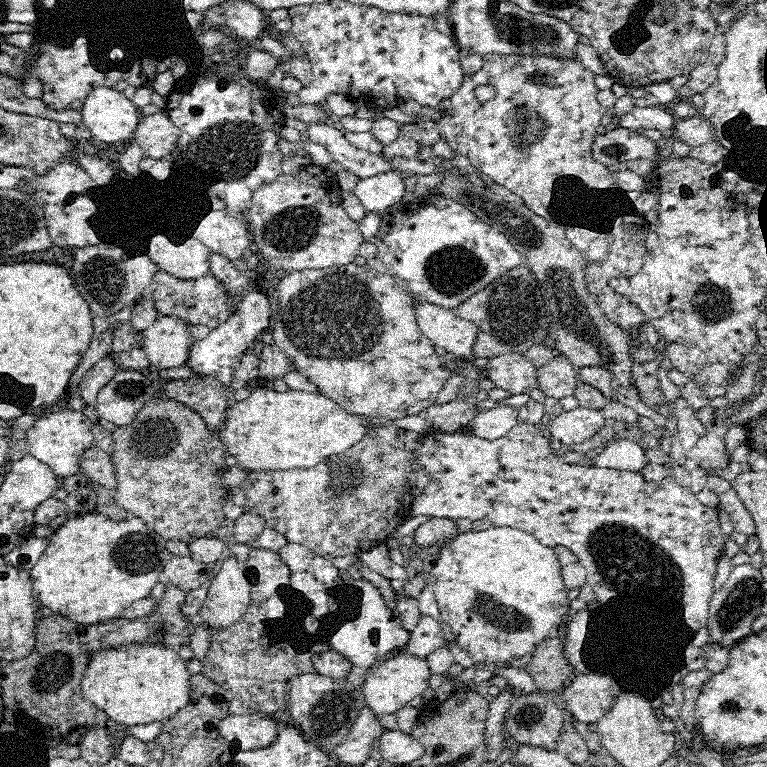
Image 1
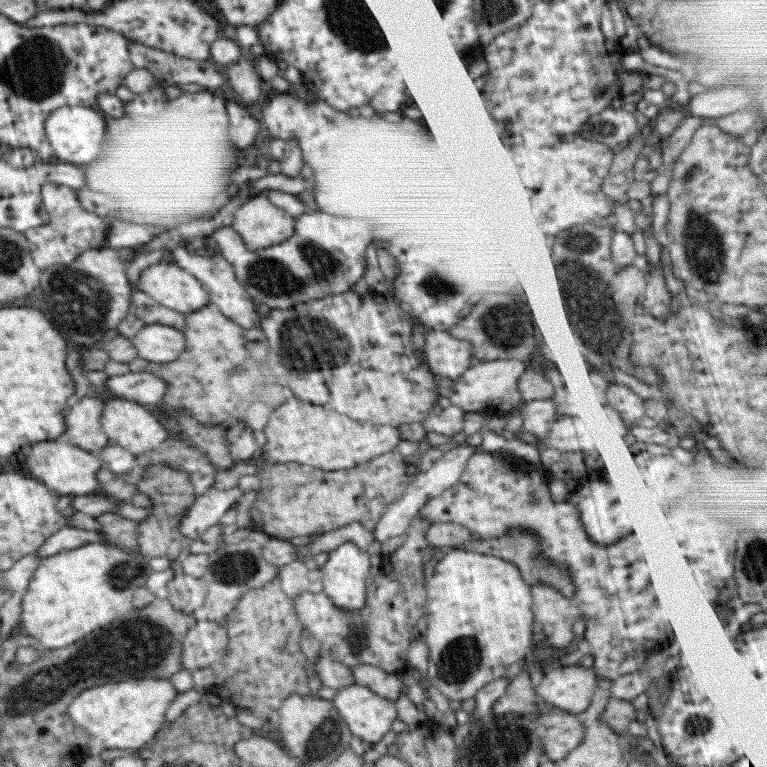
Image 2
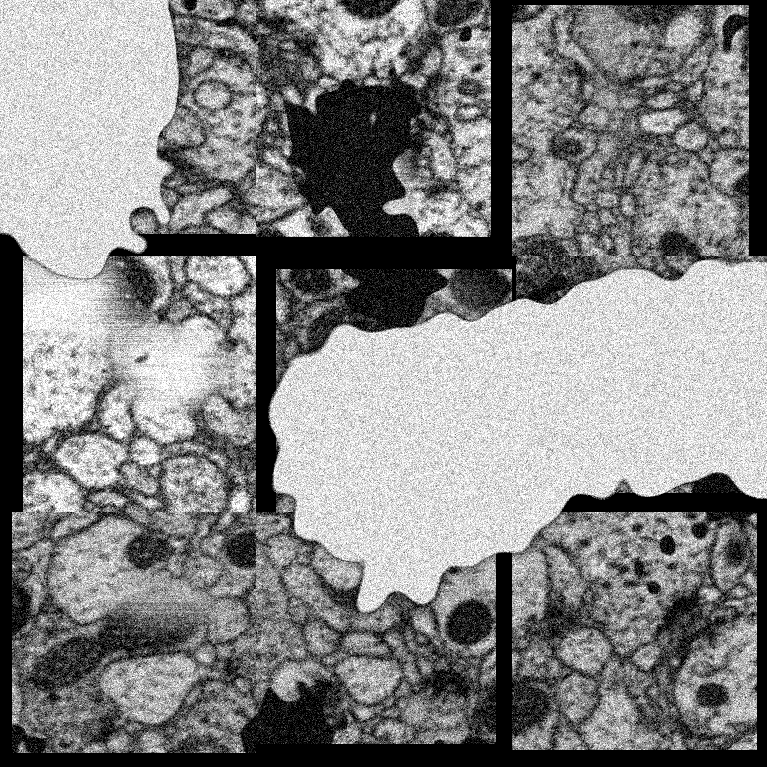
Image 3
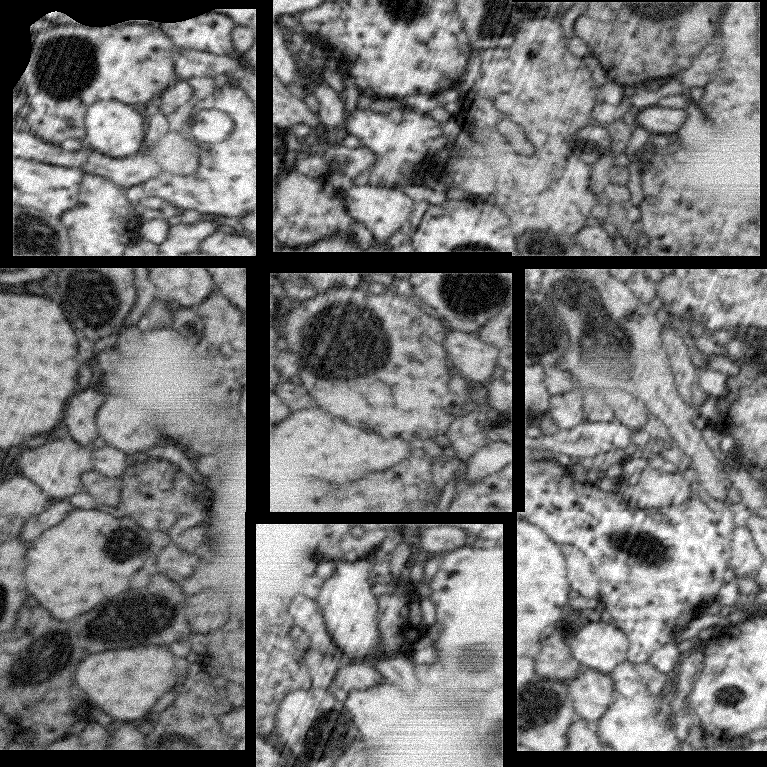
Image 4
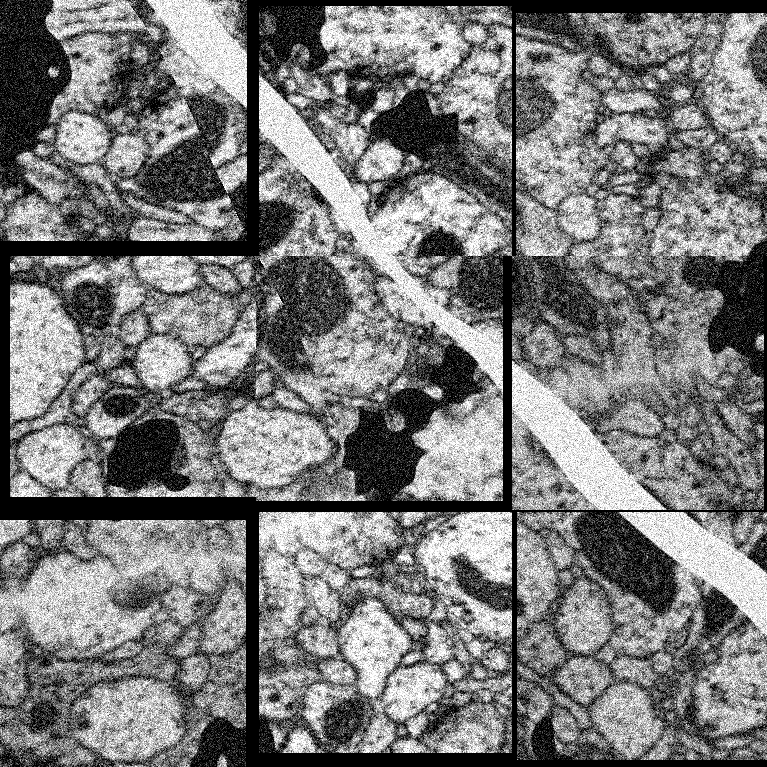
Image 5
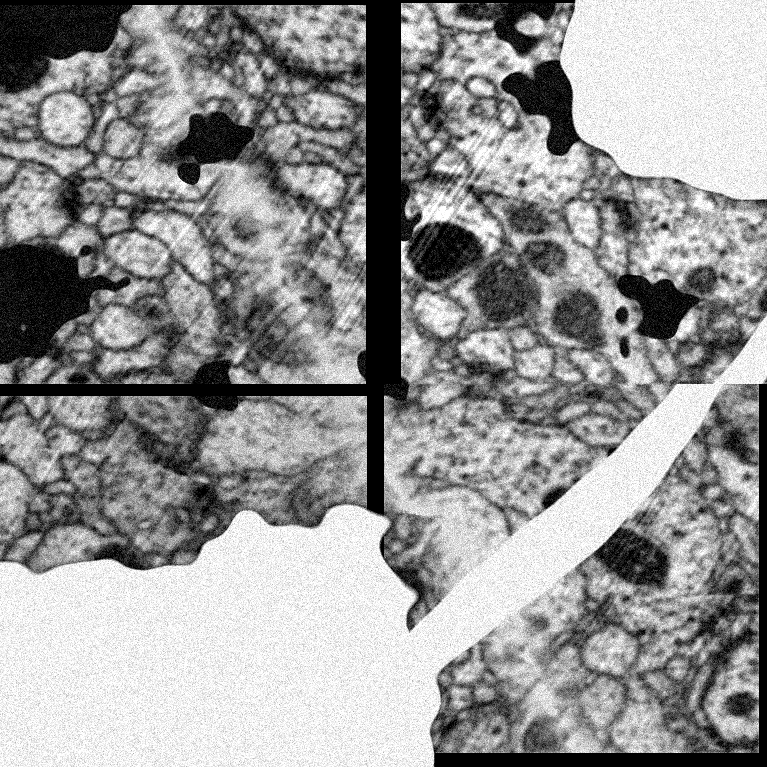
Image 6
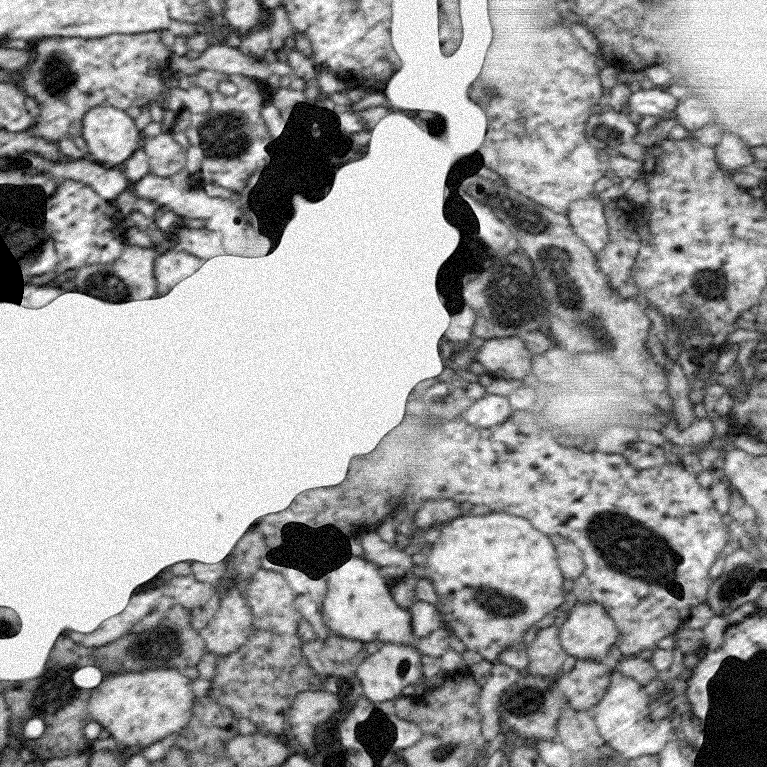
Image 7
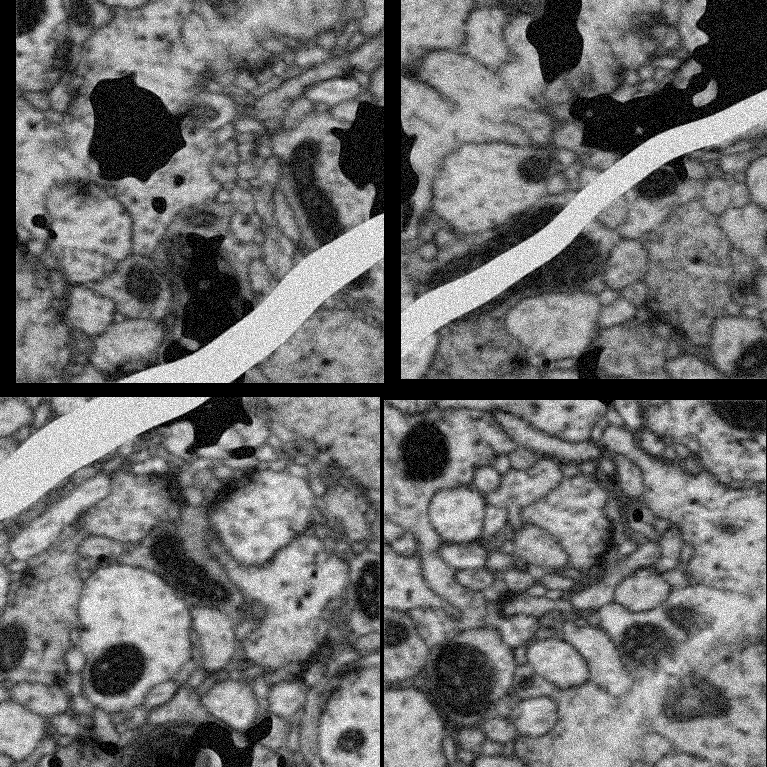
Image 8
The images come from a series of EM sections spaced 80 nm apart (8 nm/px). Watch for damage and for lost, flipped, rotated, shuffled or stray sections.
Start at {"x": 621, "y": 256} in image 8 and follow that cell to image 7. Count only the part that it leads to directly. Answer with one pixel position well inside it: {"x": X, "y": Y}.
{"x": 230, "y": 630}

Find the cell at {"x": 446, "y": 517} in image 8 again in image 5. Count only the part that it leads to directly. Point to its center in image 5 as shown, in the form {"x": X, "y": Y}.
{"x": 80, "y": 137}

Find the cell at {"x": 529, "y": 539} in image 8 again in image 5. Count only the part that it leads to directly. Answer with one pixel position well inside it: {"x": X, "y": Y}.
{"x": 127, "y": 154}

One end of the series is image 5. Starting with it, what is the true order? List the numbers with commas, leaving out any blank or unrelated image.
5, 1, 7, 6, 4, 3, 2, 8

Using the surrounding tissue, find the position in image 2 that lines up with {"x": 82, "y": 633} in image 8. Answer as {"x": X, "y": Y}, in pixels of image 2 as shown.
{"x": 429, "y": 623}

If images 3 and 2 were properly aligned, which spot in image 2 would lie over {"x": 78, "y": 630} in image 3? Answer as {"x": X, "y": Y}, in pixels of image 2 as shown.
{"x": 50, "y": 654}

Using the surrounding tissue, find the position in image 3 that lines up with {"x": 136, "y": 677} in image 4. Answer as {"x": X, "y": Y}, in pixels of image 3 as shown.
{"x": 159, "y": 680}

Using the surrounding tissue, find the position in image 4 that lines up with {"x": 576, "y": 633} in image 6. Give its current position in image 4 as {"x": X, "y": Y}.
{"x": 563, "y": 621}

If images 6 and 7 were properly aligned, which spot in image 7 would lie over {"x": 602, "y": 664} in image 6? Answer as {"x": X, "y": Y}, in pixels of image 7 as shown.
{"x": 581, "y": 653}

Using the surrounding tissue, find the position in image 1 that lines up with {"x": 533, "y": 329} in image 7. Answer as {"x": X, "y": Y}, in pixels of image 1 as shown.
{"x": 537, "y": 346}

